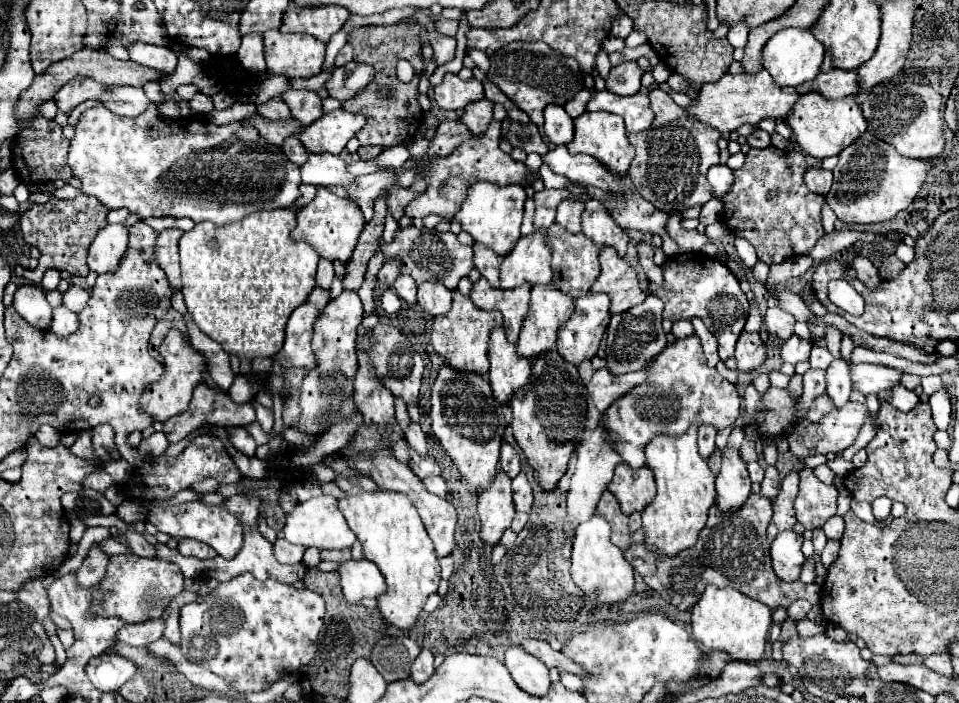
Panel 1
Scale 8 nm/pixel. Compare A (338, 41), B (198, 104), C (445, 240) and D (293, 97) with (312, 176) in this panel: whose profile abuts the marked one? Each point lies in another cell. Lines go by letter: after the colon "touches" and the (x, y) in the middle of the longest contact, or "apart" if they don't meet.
A: apart
B: apart
C: apart
D: apart

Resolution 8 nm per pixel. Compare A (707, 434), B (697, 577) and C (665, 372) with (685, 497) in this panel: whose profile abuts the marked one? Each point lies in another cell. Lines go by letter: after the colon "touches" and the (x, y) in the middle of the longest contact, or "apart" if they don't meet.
A: touches (698, 446)
B: touches (684, 548)
C: touches (665, 434)

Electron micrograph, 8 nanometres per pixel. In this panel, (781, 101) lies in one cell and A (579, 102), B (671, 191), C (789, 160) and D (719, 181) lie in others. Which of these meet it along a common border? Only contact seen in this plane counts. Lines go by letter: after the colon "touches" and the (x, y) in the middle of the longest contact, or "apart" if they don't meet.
A: apart
B: touches (701, 121)
C: apart
D: apart

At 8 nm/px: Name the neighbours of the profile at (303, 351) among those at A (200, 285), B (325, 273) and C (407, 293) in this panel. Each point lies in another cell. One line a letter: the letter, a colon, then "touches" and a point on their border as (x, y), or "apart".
A: touches (289, 317)
B: touches (322, 286)
C: apart

